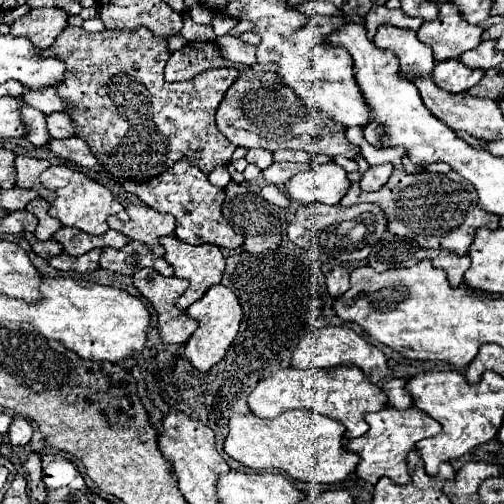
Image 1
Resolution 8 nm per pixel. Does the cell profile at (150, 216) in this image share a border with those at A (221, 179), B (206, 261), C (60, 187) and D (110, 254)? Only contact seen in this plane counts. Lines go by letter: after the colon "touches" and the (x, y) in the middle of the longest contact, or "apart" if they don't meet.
A: apart
B: touches (165, 236)
C: touches (117, 218)
D: touches (140, 242)

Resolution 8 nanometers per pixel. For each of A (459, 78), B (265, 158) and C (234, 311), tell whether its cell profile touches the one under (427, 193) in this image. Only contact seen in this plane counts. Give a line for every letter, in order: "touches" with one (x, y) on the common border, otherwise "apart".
A: apart
B: apart
C: apart

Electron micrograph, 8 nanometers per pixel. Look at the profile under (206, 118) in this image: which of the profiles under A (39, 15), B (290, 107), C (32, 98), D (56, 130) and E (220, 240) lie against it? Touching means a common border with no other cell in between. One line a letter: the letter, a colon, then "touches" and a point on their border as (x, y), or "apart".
A: touches (56, 38)
B: touches (218, 107)
C: touches (62, 98)
D: touches (72, 122)
E: touches (166, 170)

